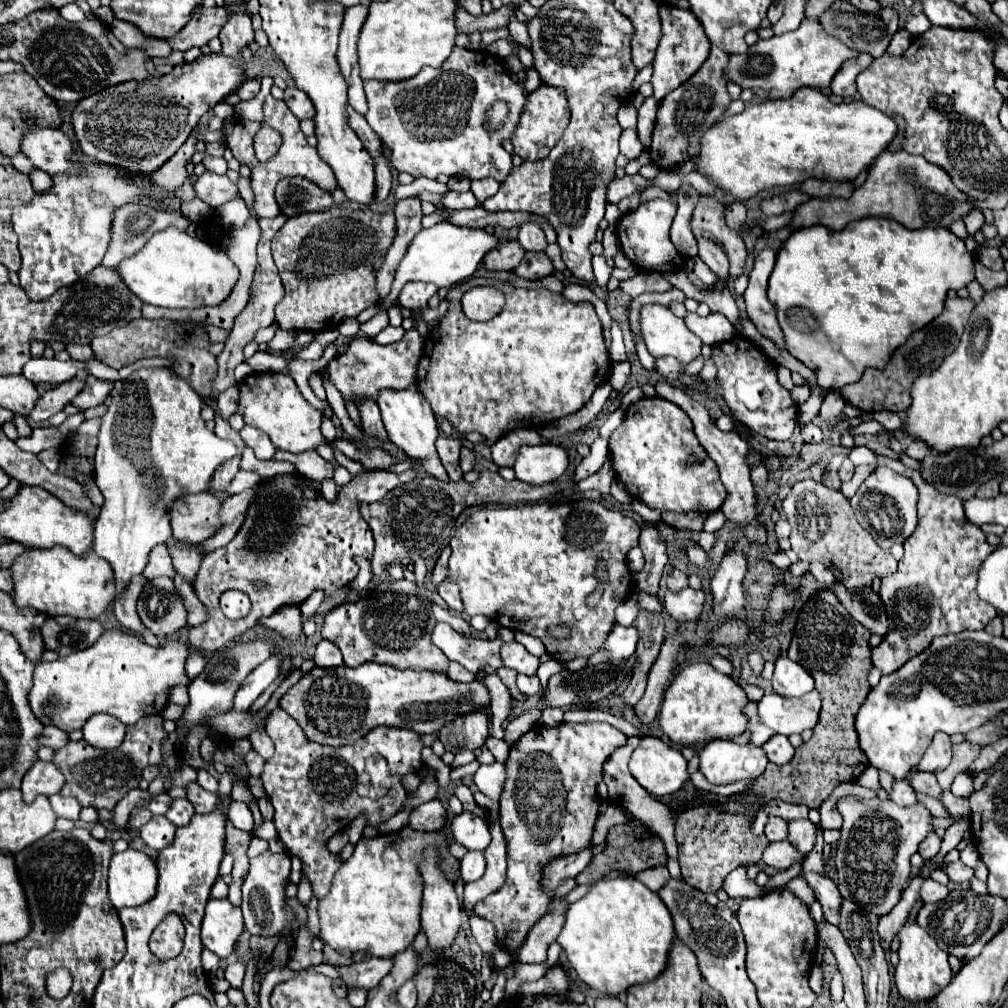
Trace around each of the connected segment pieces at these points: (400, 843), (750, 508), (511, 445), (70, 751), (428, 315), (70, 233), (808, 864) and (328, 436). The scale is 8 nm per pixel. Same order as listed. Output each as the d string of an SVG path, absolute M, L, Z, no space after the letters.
M403 827L397 833L383 833L375 839L361 839L353 855L333 877L331 891L319 901L321 939L333 949L371 951L375 957L395 957L407 949L419 927L423 877L419 863L423 851L435 847L441 857L441 871L455 885L459 879L459 859L449 853L449 843L441 831L415 831Z
M657 383L655 385L657 389L657 395L679 405L687 415L689 419L693 421L693 427L695 427L695 435L699 439L699 443L705 447L705 451L709 453L709 457L717 463L719 467L719 473L721 473L721 483L725 485L727 489L727 499L725 503L721 505L721 511L723 515L735 523L743 533L745 533L745 539L749 543L755 543L755 545L765 545L767 541L767 531L763 527L763 523L759 521L759 515L757 515L757 509L755 509L755 489L753 489L753 483L751 483L751 477L749 477L749 465L747 465L747 453L749 453L749 445L745 439L741 439L735 431L729 431L729 433L723 433L717 429L717 425L709 419L709 413L707 409L697 403L695 399L691 399L683 389L679 387L671 387L667 383Z
M513 429L513 433L507 433L499 441L491 445L493 461L499 467L513 467L515 457L523 445L539 445L541 435L535 429Z
M149 715L143 717L141 723L127 727L125 741L111 751L95 749L87 741L69 741L65 747L55 751L53 763L59 767L59 771L65 775L65 785L61 789L61 795L75 797L83 807L95 807L95 809L113 809L121 797L127 795L127 791L139 787L141 771L147 765L161 765L163 763L163 743L167 739L167 733L163 729L161 715Z
M444 299L440 301L439 307L435 307L435 309L431 309L431 307L427 307L427 309L423 311L423 319L427 319L429 323L431 323L431 321L435 321L435 319L439 319L441 315L445 314L445 312L448 309L448 306L449 304L447 300Z
M81 163L81 173L73 177L57 175L53 177L53 187L47 193L37 193L33 201L25 207L13 209L13 229L19 235L19 251L23 257L19 269L19 281L31 301L43 301L51 297L57 289L71 285L73 281L85 277L91 269L95 269L109 245L109 225L113 219L115 207L131 203L139 197L143 185L143 177L125 177L125 169L111 165L85 165Z
M819 829L815 847L813 847L811 855L807 857L807 861L805 861L805 865L803 865L803 871L811 871L811 873L821 873L821 875L825 875L825 863L823 863L823 859L821 859L821 853L823 853L823 835L821 835L821 829Z
M325 416L322 417L321 432L328 444L336 438L336 428L332 419Z

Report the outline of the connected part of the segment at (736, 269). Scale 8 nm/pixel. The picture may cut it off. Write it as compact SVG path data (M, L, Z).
M701 197L693 209L691 231L695 239L703 237L723 247L731 265L729 273L733 279L737 279L739 275L743 275L743 269L747 263L747 249L743 239L737 235L737 231L725 225L723 211L725 211L725 205L717 197Z

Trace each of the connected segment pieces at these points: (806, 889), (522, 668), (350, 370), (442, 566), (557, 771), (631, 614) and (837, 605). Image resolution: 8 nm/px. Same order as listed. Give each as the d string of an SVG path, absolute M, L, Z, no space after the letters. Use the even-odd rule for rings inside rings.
M797 875L795 879L791 879L787 885L785 885L787 889L791 889L805 905L811 905L813 901L815 901L815 895L813 895L813 889L809 887L809 883L805 881L805 877L801 877L801 875Z
M511 641L501 647L501 659L505 667L511 667L517 673L525 673L525 675L535 675L541 663L539 657L527 653L527 649L521 647L517 641Z
M413 327L401 341L391 345L379 345L369 337L355 337L347 353L333 357L325 373L329 381L339 389L345 401L359 403L361 399L377 399L381 389L407 389L415 381L415 369L423 355L423 337Z
M445 547L443 553L441 553L441 557L437 559L435 569L433 569L433 577L431 577L433 579L433 585L439 585L447 577L447 561L449 561L449 555L451 555L451 549Z
M561 723L557 727L543 727L543 731L539 727L531 729L511 747L505 761L507 781L501 793L499 813L499 823L507 841L507 879L497 893L479 901L473 911L477 917L495 925L501 949L517 951L523 945L527 931L549 911L551 897L543 895L541 889L543 867L557 857L577 853L589 845L599 815L599 801L595 797L597 783L603 779L603 763L615 749L625 745L625 741L627 737L609 723Z
M625 601L617 607L617 623L633 625L637 619L637 613L639 613L639 607L633 605L633 601Z
M825 589L805 603L787 655L807 657L807 669L811 669L815 687L821 693L821 717L813 729L813 739L795 749L791 763L769 763L765 773L757 777L751 789L765 801L781 799L785 803L803 803L809 809L817 809L839 783L855 781L867 769L869 763L865 753L857 747L853 721L871 691L867 683L867 673L871 669L869 635L871 633L861 623L853 621L833 591Z

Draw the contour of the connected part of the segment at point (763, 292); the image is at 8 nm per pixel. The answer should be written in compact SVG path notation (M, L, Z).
M765 249L755 257L755 267L749 273L749 287L743 293L747 317L755 325L755 329L777 343L777 347L785 347L783 333L777 325L775 309L767 299L767 281L775 265L775 251Z

